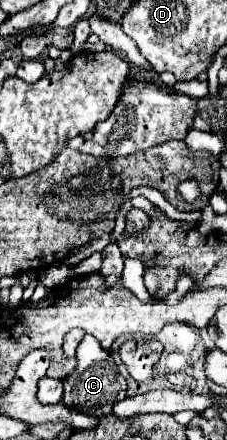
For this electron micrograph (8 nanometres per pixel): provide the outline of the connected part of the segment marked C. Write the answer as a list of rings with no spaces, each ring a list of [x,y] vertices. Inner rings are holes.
[[[83,336],[79,348],[77,348],[77,370],[67,376],[63,380],[65,384],[65,394],[63,394],[63,402],[69,408],[75,408],[79,412],[85,414],[95,414],[95,416],[103,416],[103,414],[111,414],[113,404],[125,398],[125,378],[119,374],[117,364],[111,360],[109,352],[105,352],[99,342],[93,336]]]

